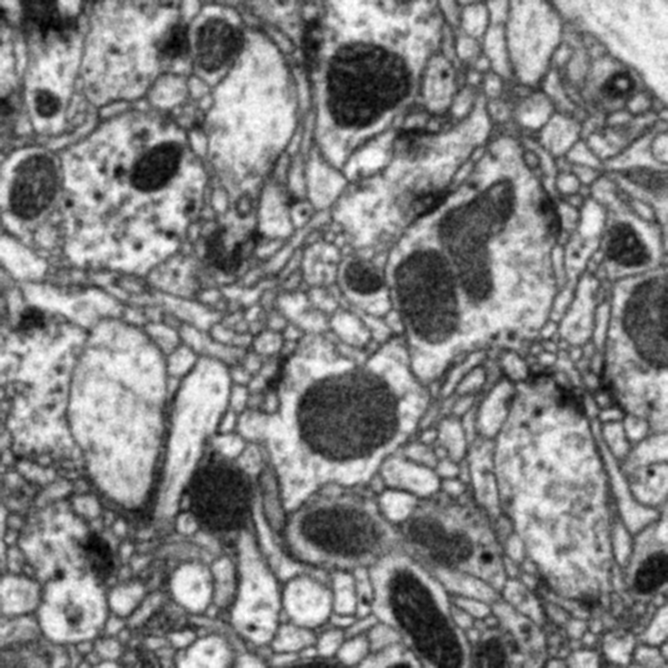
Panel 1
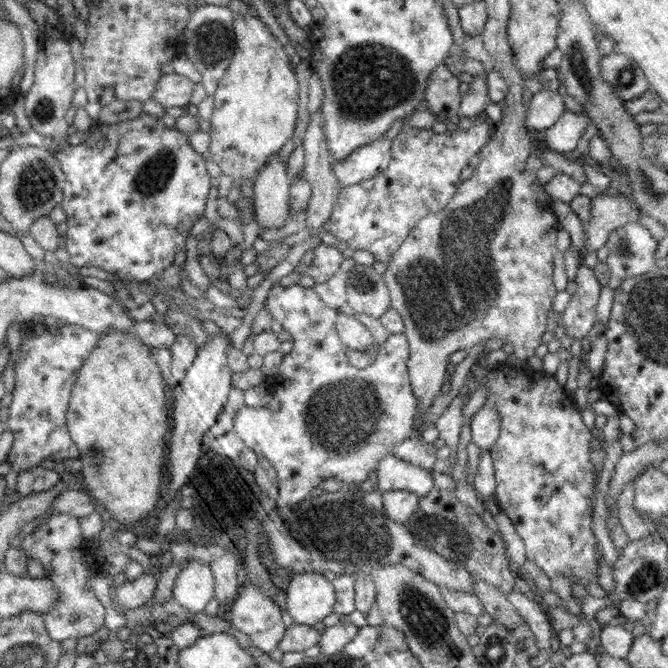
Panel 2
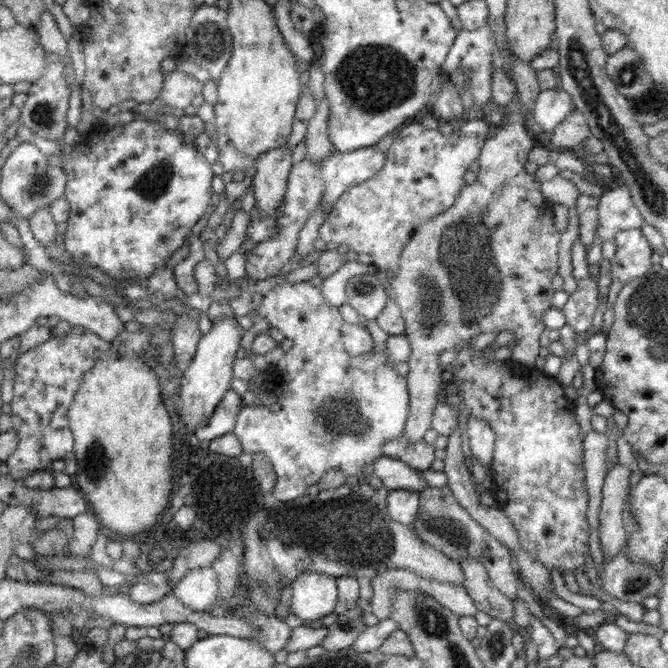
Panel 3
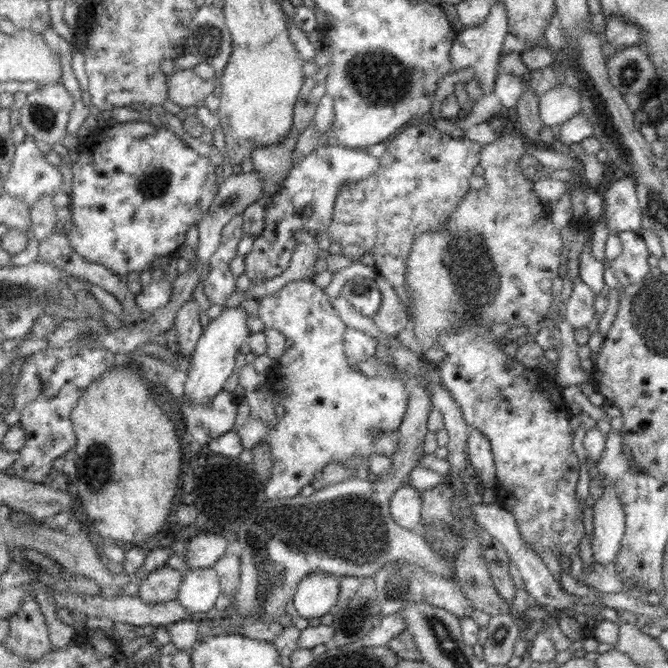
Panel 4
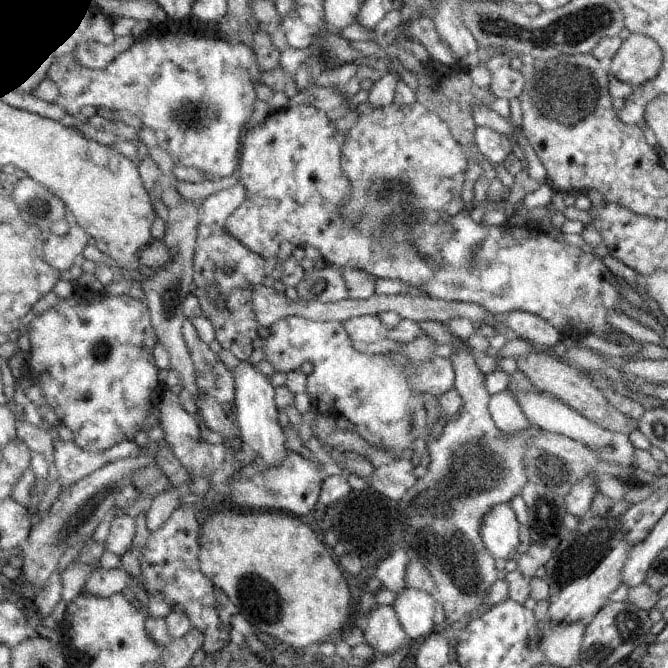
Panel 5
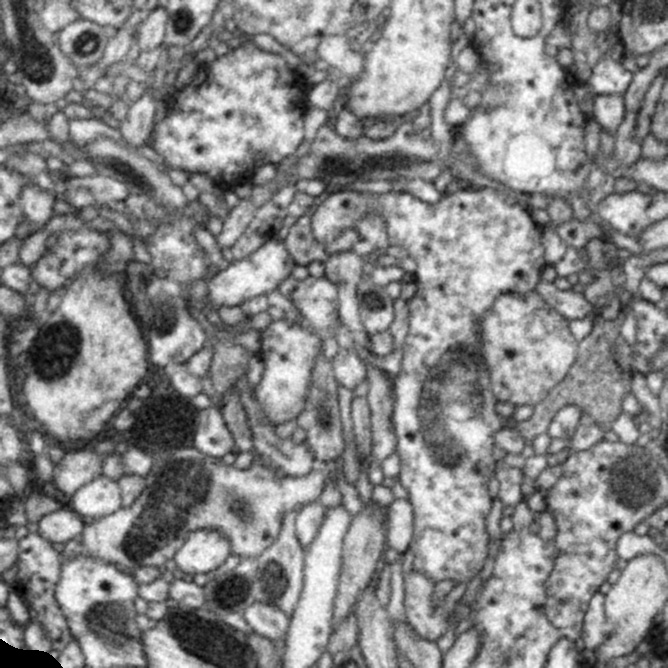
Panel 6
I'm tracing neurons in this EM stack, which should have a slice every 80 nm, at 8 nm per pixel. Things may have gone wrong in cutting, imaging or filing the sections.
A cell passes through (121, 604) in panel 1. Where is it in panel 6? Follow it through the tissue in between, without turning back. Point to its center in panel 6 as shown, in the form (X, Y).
(76, 468)

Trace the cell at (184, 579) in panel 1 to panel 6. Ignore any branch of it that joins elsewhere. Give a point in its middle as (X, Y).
(98, 498)

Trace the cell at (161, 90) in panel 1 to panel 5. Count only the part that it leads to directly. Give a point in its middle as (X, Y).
(60, 253)

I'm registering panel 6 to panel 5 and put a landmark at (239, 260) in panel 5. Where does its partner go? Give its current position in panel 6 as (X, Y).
(375, 221)

